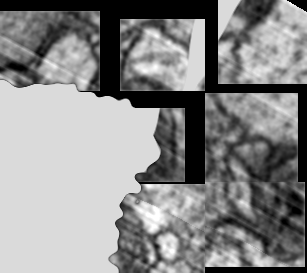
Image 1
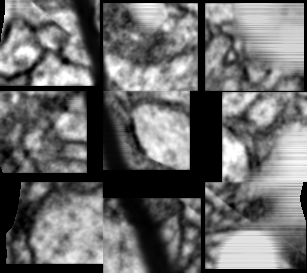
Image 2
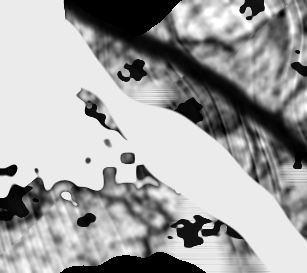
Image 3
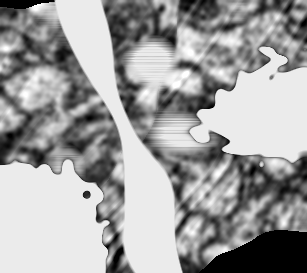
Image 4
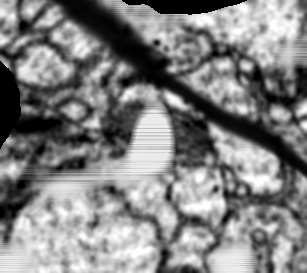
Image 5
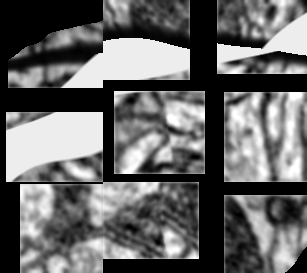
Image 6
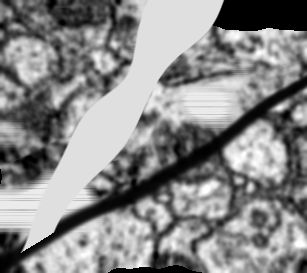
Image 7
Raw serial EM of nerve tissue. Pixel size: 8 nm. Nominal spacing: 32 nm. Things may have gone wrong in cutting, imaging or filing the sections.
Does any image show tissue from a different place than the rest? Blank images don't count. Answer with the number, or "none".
6

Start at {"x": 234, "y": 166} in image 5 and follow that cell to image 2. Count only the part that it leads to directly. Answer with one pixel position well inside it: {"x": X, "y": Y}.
{"x": 176, "y": 141}

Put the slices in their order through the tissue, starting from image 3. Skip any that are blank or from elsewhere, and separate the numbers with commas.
3, 2, 1, 7, 4, 5

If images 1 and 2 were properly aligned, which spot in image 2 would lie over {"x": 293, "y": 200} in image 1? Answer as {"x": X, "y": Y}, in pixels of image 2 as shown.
{"x": 6, "y": 148}

